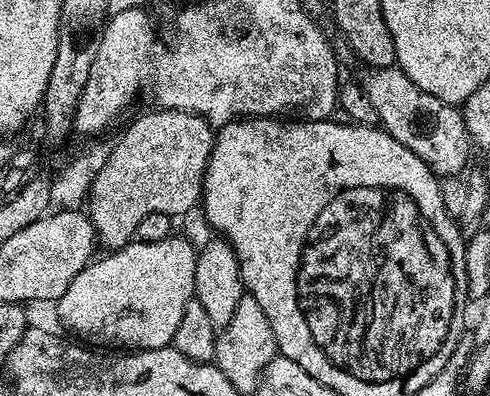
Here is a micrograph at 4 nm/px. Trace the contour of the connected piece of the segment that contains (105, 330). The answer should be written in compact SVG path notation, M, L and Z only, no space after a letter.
M171 236L158 242L131 240L118 250L109 251L105 256L91 261L68 284L68 292L60 296L56 303L58 318L70 330L82 334L81 341L98 348L121 348L126 352L135 350L155 350L173 343L176 328L180 328L180 316L188 300L194 297L196 280L196 260L198 250L186 238Z

